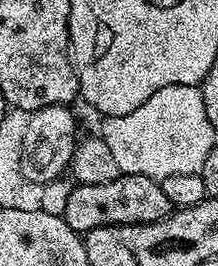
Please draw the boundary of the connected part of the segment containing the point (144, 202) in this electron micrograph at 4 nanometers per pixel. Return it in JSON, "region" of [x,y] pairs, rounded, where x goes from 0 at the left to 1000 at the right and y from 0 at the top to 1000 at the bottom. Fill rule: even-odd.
{"region":[[[555,650],[523,680],[486,680],[468,695],[349,688],[307,744],[289,816],[321,861],[353,876],[399,876],[436,853],[518,853],[564,838],[702,838],[757,823],[794,789],[789,763],[761,756],[761,726],[743,726],[720,677]]]}

